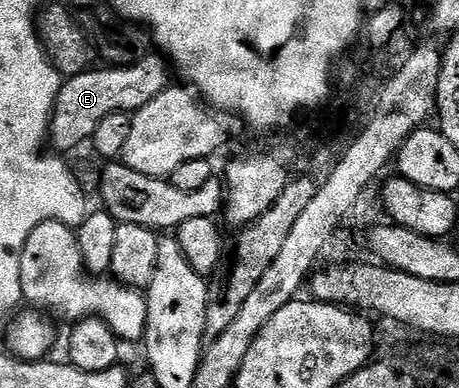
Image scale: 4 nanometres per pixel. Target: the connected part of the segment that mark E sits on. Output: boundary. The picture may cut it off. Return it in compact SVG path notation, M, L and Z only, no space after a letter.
M151 53L127 67L103 66L103 71L88 69L76 77L66 79L54 102L54 111L50 114L50 130L48 143L55 152L74 151L81 143L89 144L96 133L96 125L108 117L108 113L125 111L133 113L152 97L164 93L164 89L171 86L172 67L161 54Z

